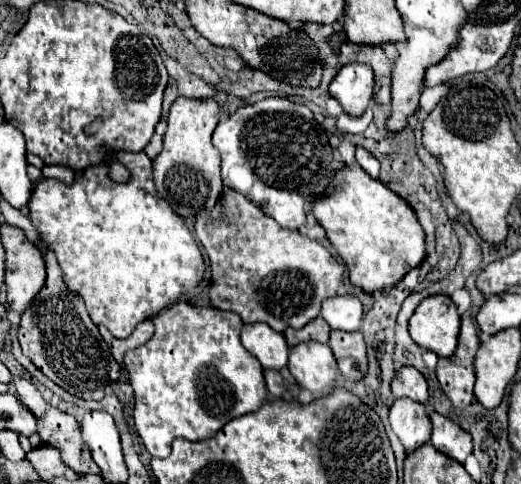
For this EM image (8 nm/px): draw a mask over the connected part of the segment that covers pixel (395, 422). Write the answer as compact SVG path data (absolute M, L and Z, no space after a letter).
M408 397L396 399L390 409L390 425L408 453L430 441L430 417L426 413L426 407L418 401L412 401Z

